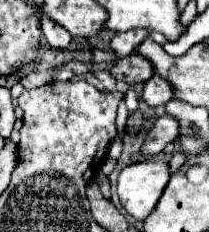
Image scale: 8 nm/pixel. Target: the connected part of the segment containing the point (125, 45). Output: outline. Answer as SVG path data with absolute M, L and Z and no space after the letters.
M125 31L125 33L117 33L111 41L111 49L117 53L117 57L127 57L131 53L137 51L137 47L149 37L149 31Z

